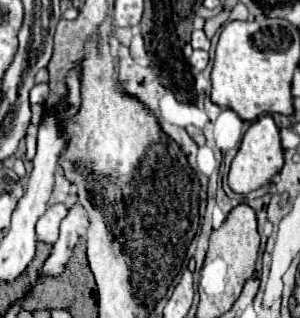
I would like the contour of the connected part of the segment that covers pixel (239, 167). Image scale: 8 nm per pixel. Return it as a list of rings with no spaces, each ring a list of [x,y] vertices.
[[[262,115],[244,133],[242,145],[240,145],[240,149],[232,161],[230,173],[228,173],[228,185],[234,193],[248,195],[250,191],[256,191],[258,187],[268,185],[270,179],[282,169],[282,165],[284,165],[284,155],[282,155],[278,127],[270,115]]]

